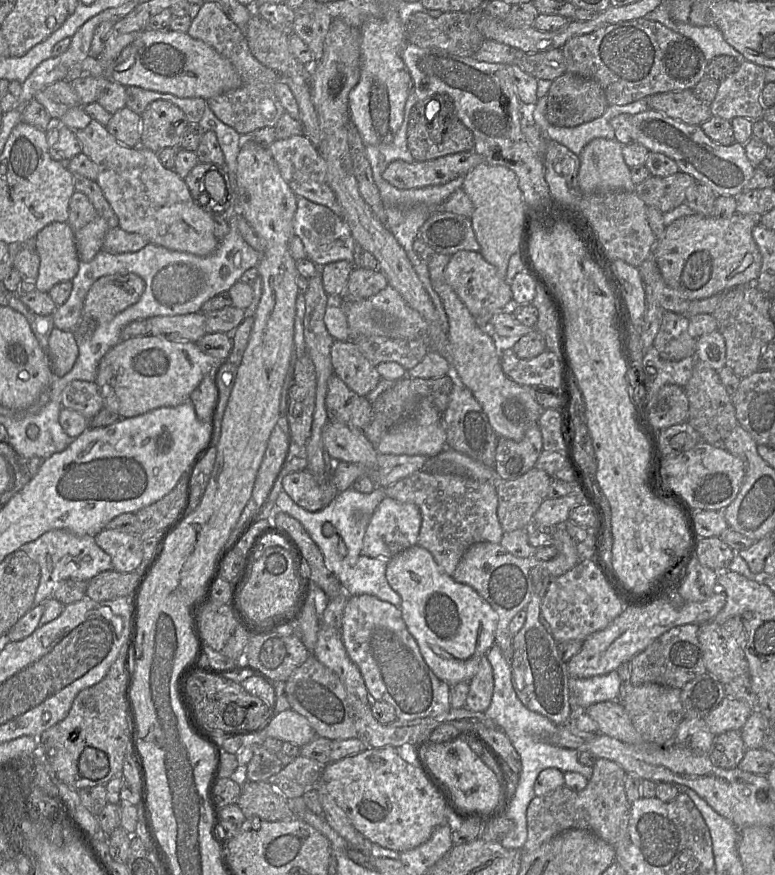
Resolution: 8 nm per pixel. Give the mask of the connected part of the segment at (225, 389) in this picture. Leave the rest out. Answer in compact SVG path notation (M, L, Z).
M227 361L222 362L216 370L215 382L218 389L218 400L212 419L213 433L211 446L217 445L219 441L222 419L236 380L237 371L237 366Z

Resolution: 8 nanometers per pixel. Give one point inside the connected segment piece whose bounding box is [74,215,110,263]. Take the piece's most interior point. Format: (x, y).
(89, 240)

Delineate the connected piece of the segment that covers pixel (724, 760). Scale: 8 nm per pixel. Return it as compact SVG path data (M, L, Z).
M729 730L715 737L708 755L715 766L732 769L738 767L745 751L741 731Z

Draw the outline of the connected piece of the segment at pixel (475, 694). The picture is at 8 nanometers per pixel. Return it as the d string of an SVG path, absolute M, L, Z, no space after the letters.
M483 656L475 676L469 681L469 693L466 708L473 712L485 712L491 704L494 691L493 669L487 658Z

